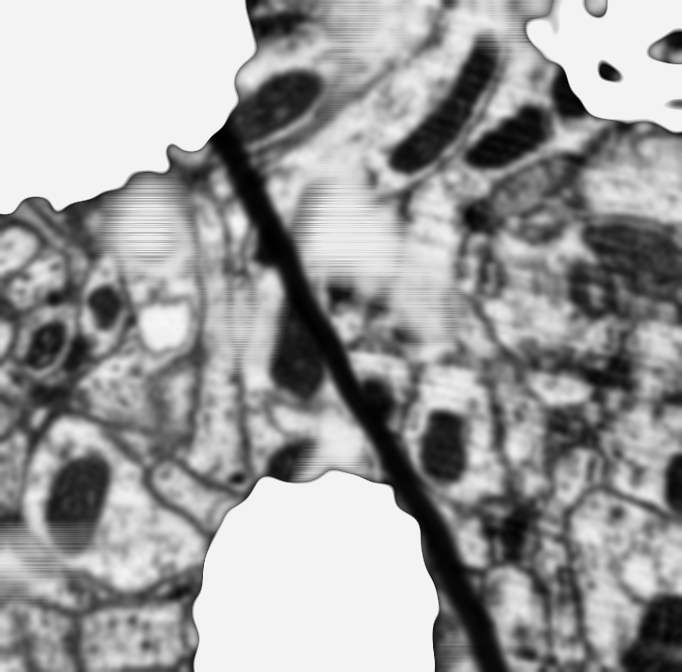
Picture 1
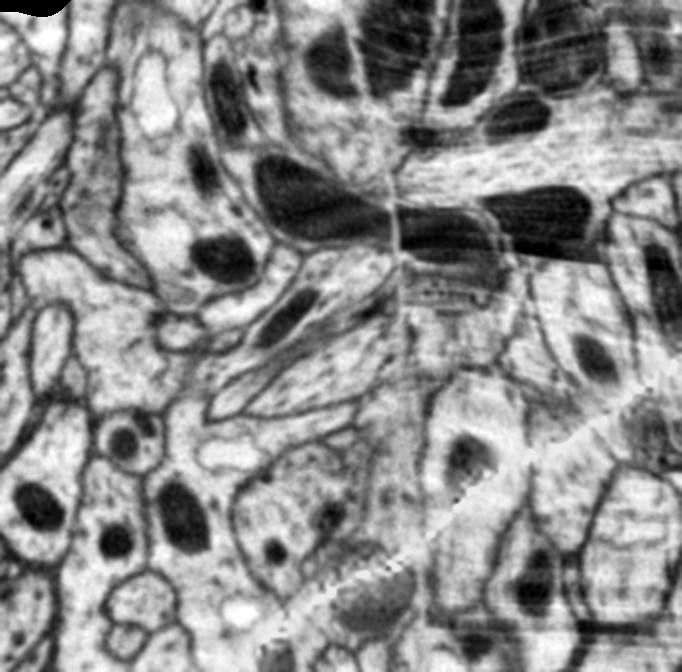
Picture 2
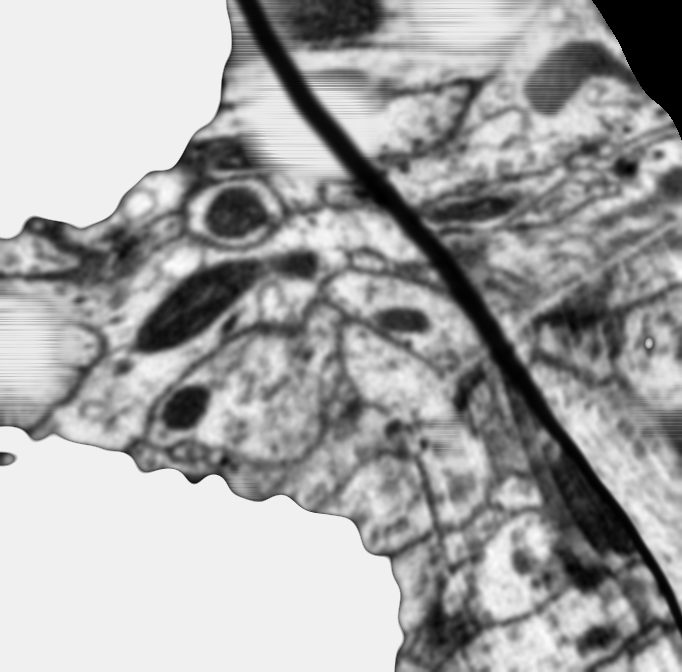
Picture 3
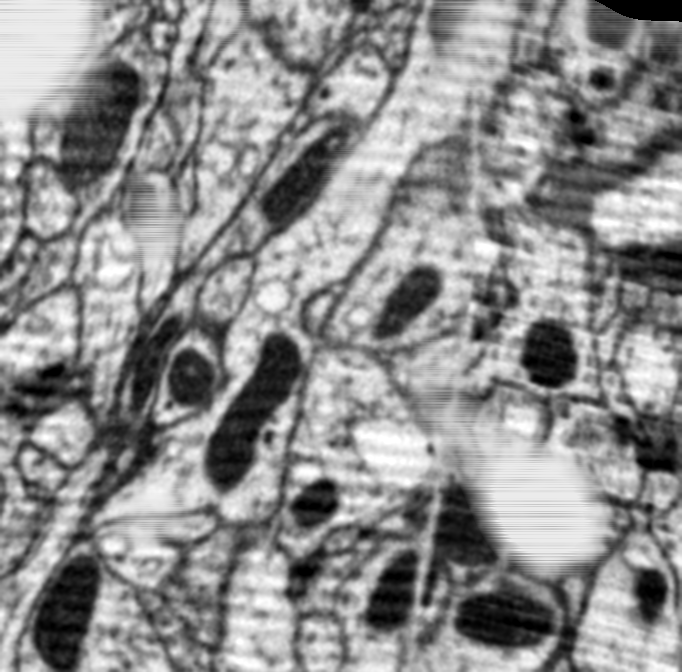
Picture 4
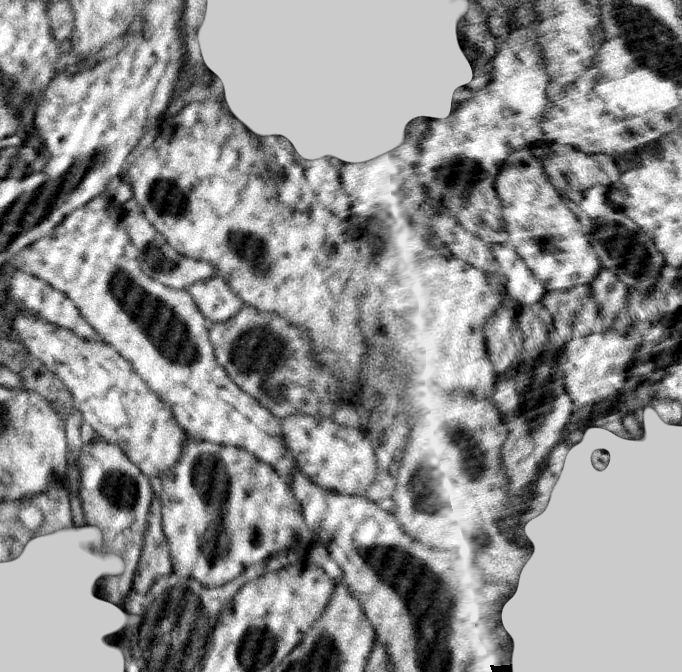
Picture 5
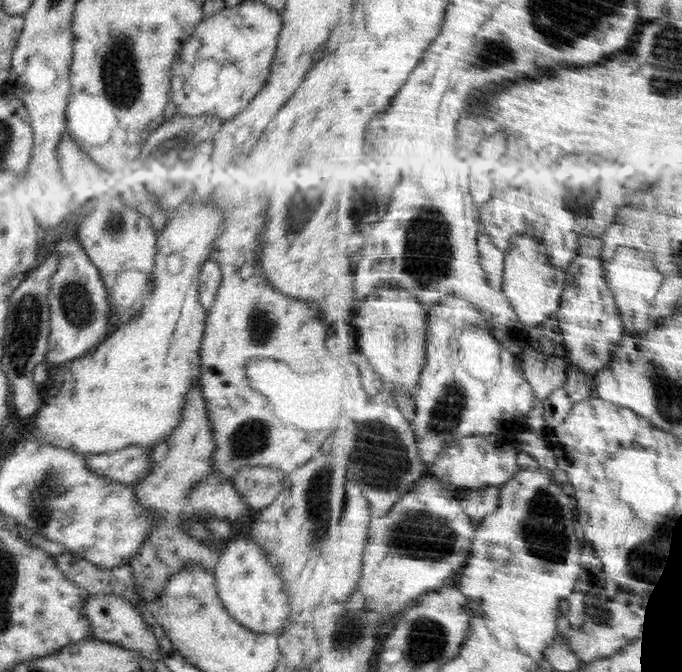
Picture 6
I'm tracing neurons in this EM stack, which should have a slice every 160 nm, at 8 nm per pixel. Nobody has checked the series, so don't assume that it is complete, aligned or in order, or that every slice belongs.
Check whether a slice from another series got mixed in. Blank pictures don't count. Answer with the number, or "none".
none

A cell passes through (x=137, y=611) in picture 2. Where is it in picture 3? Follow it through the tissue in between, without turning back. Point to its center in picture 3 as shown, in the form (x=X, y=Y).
(x=75, y=348)

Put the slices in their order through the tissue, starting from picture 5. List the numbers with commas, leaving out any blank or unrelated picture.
5, 1, 6, 4, 3, 2

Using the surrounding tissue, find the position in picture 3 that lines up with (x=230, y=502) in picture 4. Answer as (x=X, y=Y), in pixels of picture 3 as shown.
(x=150, y=354)

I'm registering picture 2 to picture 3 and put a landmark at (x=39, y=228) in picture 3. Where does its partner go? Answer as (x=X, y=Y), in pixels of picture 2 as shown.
(x=20, y=566)

